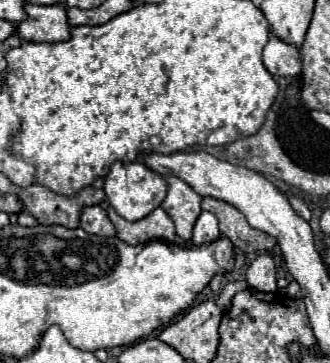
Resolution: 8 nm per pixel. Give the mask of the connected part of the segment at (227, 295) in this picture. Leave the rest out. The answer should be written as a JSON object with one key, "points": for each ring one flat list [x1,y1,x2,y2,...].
{"points":[[229,282,229,284,219,292,219,296,215,298,215,304,217,304,223,312,227,312,227,310,229,310,229,304,231,304,231,300,233,300,233,296,235,296,237,292,245,290,245,288,249,288,247,282]]}

